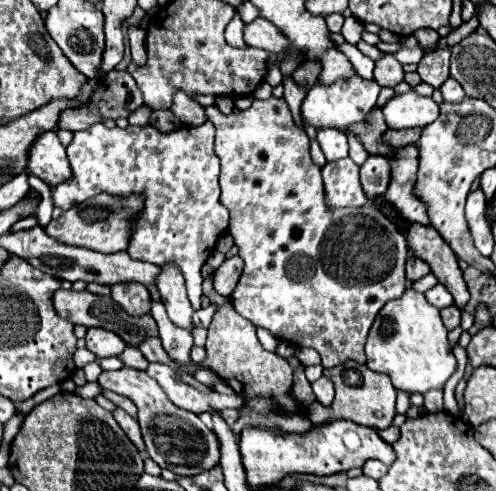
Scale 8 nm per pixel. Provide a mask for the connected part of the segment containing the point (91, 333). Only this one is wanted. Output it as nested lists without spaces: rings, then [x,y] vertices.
[[[88,329],[86,333],[86,349],[92,351],[98,359],[102,357],[118,357],[124,351],[124,341],[112,333],[112,331],[104,331],[104,329]]]

